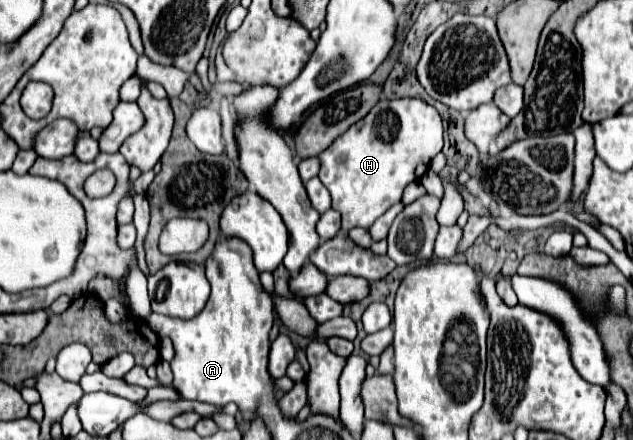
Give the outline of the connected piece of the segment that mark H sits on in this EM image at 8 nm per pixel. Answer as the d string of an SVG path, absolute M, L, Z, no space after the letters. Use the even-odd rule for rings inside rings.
M380 99L378 105L372 107L366 119L358 121L344 135L340 135L326 151L322 151L320 161L320 181L332 195L332 209L342 213L342 229L348 231L352 227L368 229L382 213L386 213L394 203L400 201L402 191L408 183L418 181L430 165L430 159L442 151L442 117L440 113L424 103L422 99Z

